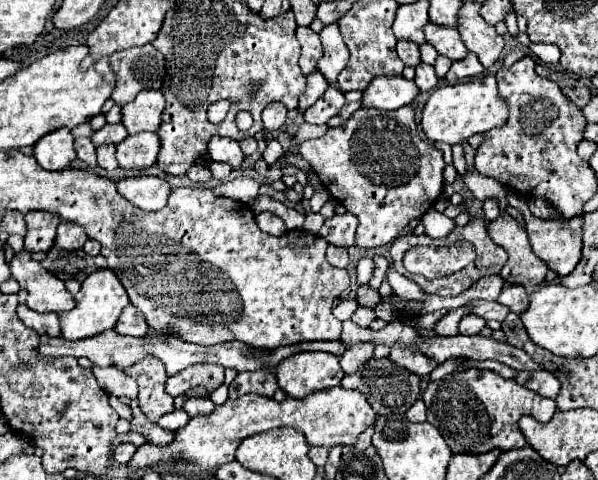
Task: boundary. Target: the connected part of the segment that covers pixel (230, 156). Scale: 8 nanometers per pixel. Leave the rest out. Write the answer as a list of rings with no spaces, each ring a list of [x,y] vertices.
[[[221,136],[211,138],[211,142],[207,142],[207,152],[213,162],[225,162],[231,168],[239,168],[243,162],[239,142],[235,142],[233,138],[221,138]]]

